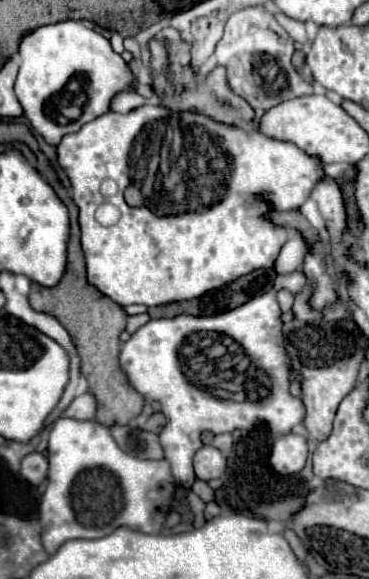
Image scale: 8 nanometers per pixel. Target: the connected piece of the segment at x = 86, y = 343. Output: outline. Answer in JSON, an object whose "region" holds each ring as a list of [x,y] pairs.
{"region":[[[70,229],[70,241],[68,241],[68,269],[62,277],[62,281],[54,287],[42,287],[44,293],[36,293],[36,285],[30,287],[30,305],[36,311],[50,313],[66,325],[66,331],[72,335],[72,341],[78,349],[78,355],[82,359],[82,375],[88,379],[90,391],[94,393],[98,401],[98,413],[96,419],[102,425],[120,423],[126,425],[134,417],[140,415],[144,407],[144,397],[128,383],[126,373],[120,369],[118,353],[120,353],[120,333],[126,329],[128,313],[114,303],[110,297],[102,293],[92,293],[92,287],[86,281],[86,265],[84,265],[84,253],[80,247],[80,229]]]}

